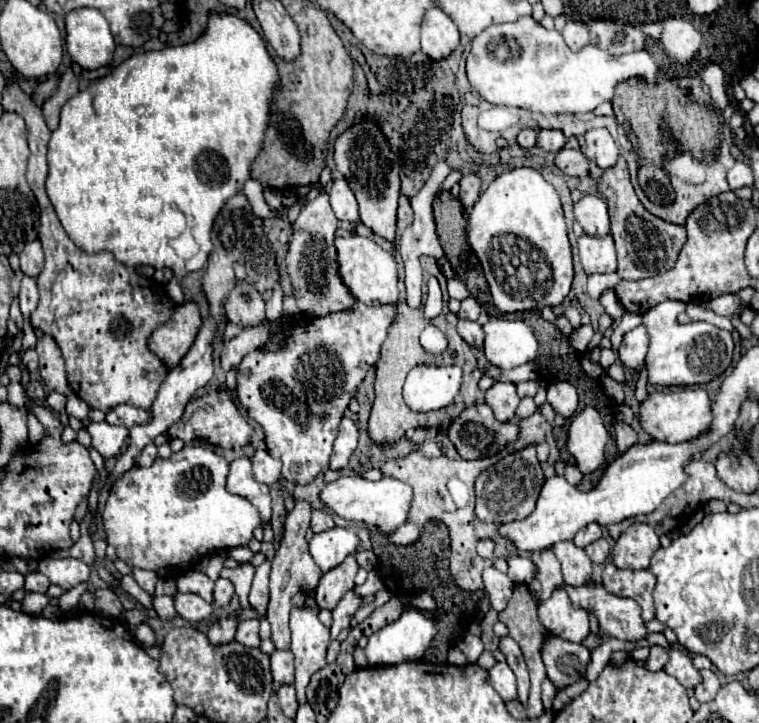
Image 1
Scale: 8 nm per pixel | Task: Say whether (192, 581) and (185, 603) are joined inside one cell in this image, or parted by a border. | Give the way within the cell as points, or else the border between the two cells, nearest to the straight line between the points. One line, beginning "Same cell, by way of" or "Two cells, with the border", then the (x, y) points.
Two cells, with the border (177, 591), (183, 593), (197, 594), (198, 596), (201, 596), (206, 602), (213, 604)

